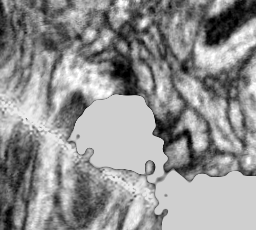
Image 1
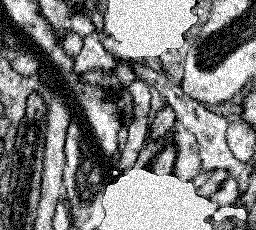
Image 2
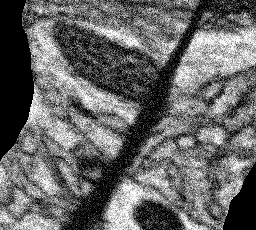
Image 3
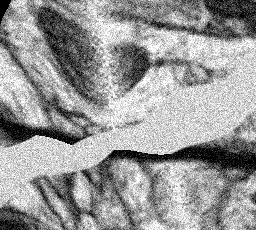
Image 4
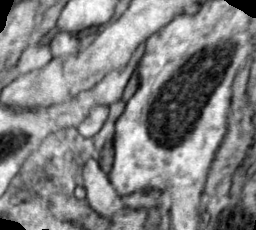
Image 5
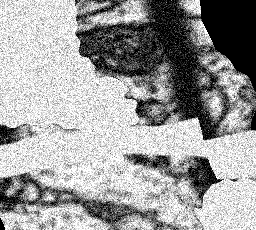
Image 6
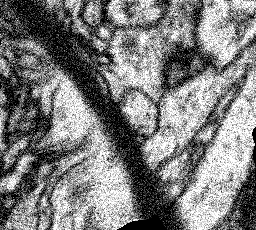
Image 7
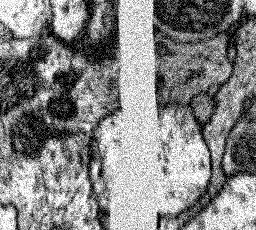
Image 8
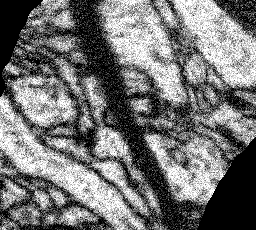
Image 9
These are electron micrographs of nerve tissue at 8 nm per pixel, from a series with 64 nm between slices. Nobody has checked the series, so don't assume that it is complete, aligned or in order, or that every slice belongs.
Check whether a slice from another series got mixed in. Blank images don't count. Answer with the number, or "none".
8

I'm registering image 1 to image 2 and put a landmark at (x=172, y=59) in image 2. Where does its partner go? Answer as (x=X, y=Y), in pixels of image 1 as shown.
(x=177, y=38)

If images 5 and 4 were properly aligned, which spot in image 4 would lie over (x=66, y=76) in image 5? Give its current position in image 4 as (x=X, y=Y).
(x=104, y=198)

